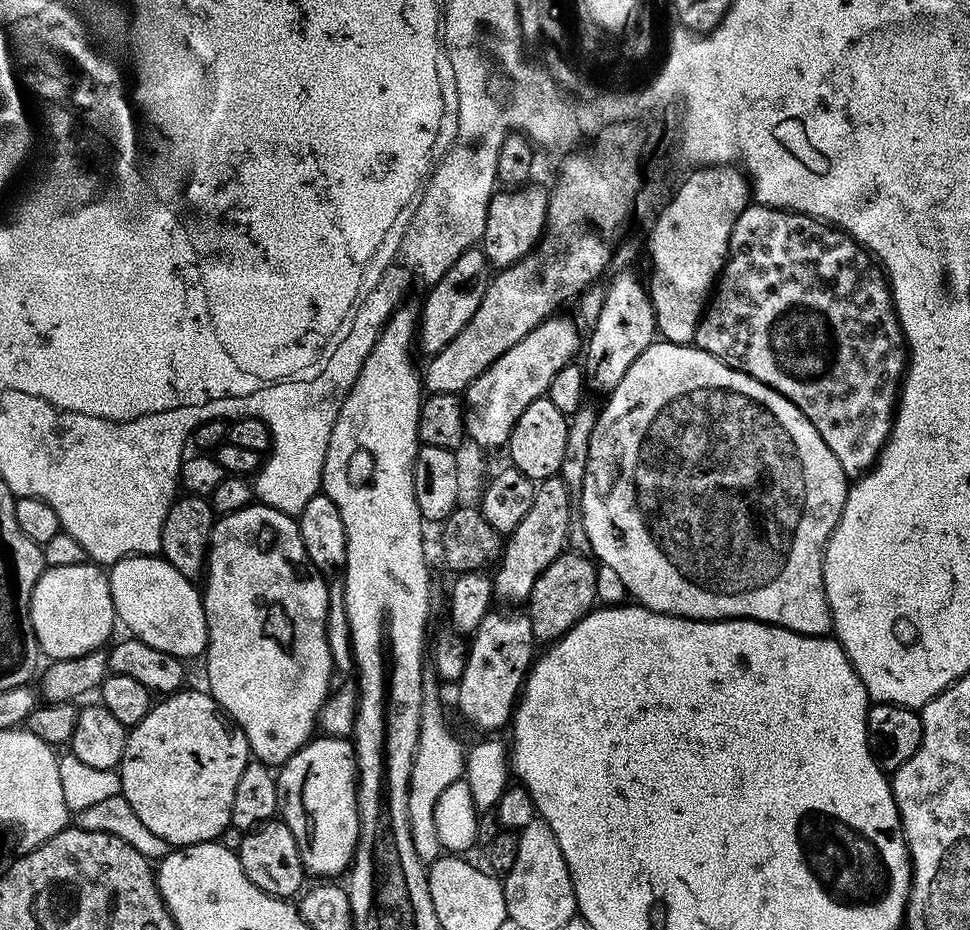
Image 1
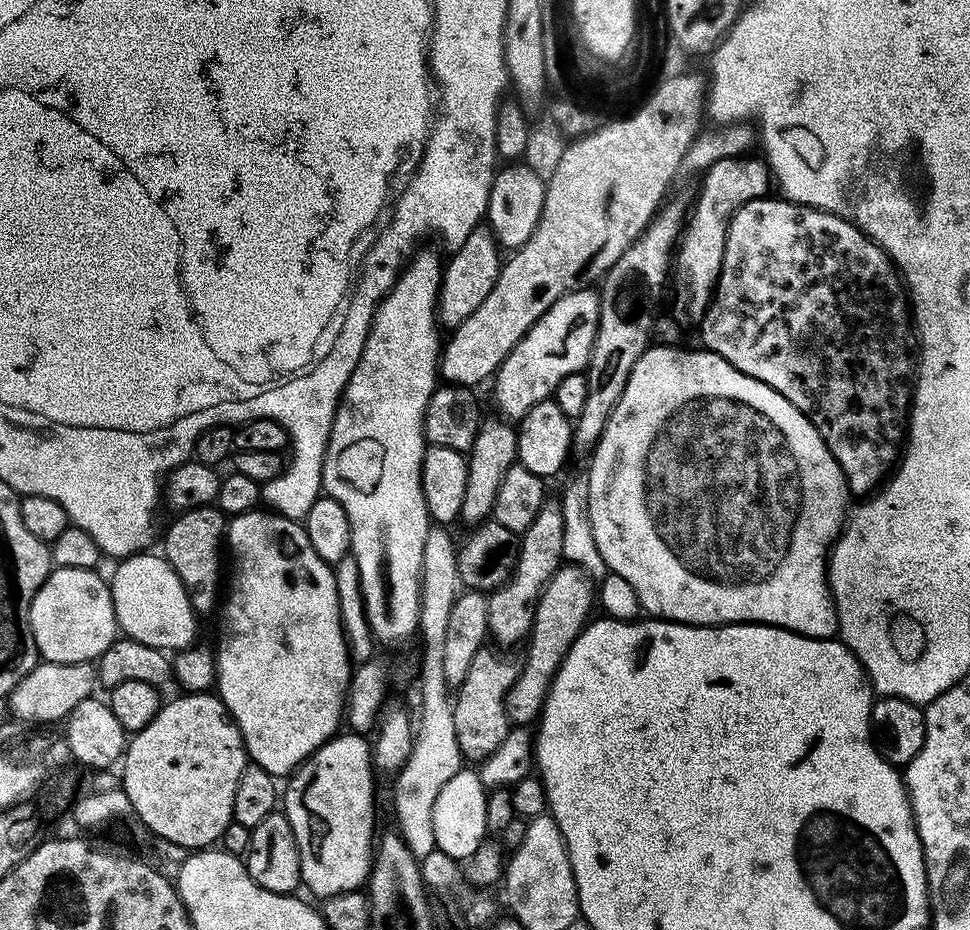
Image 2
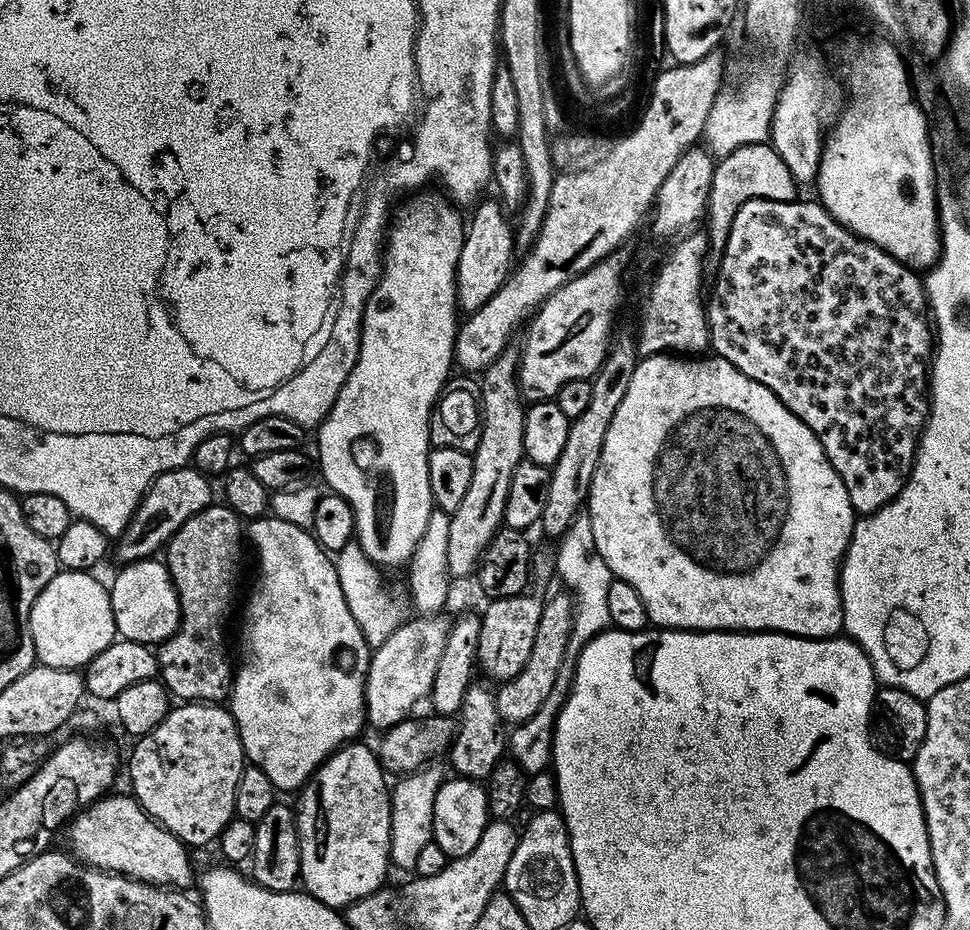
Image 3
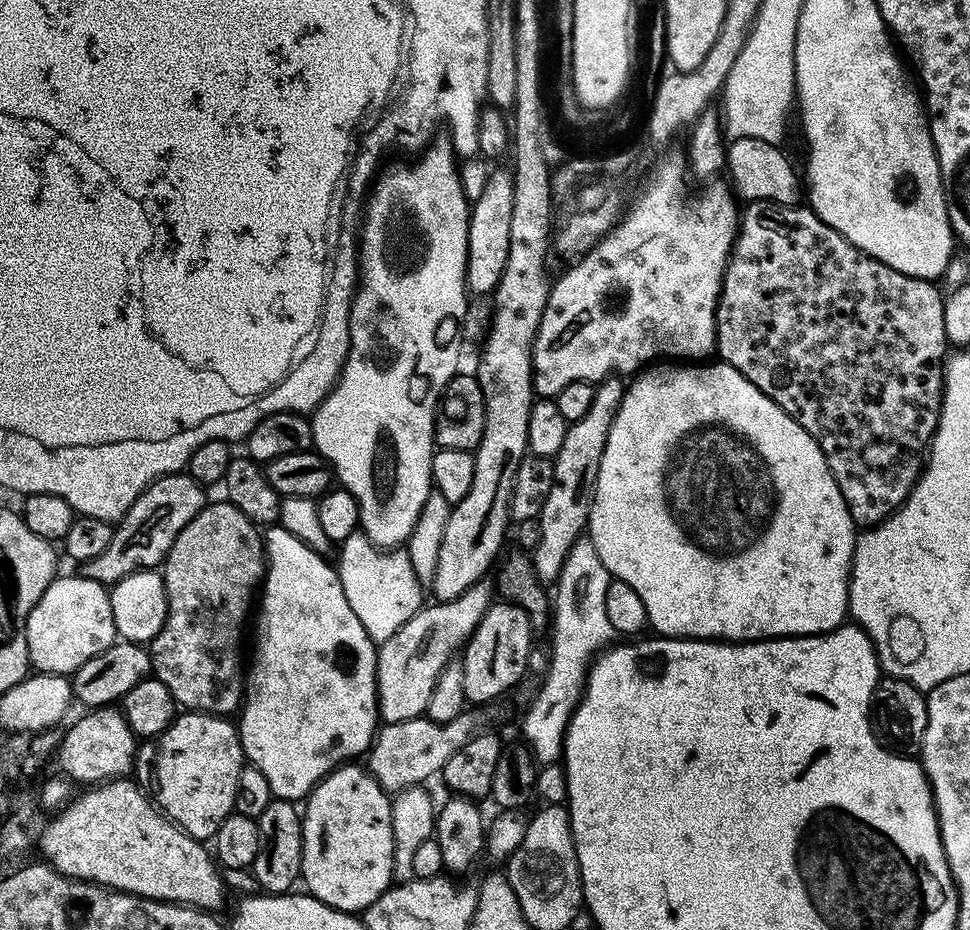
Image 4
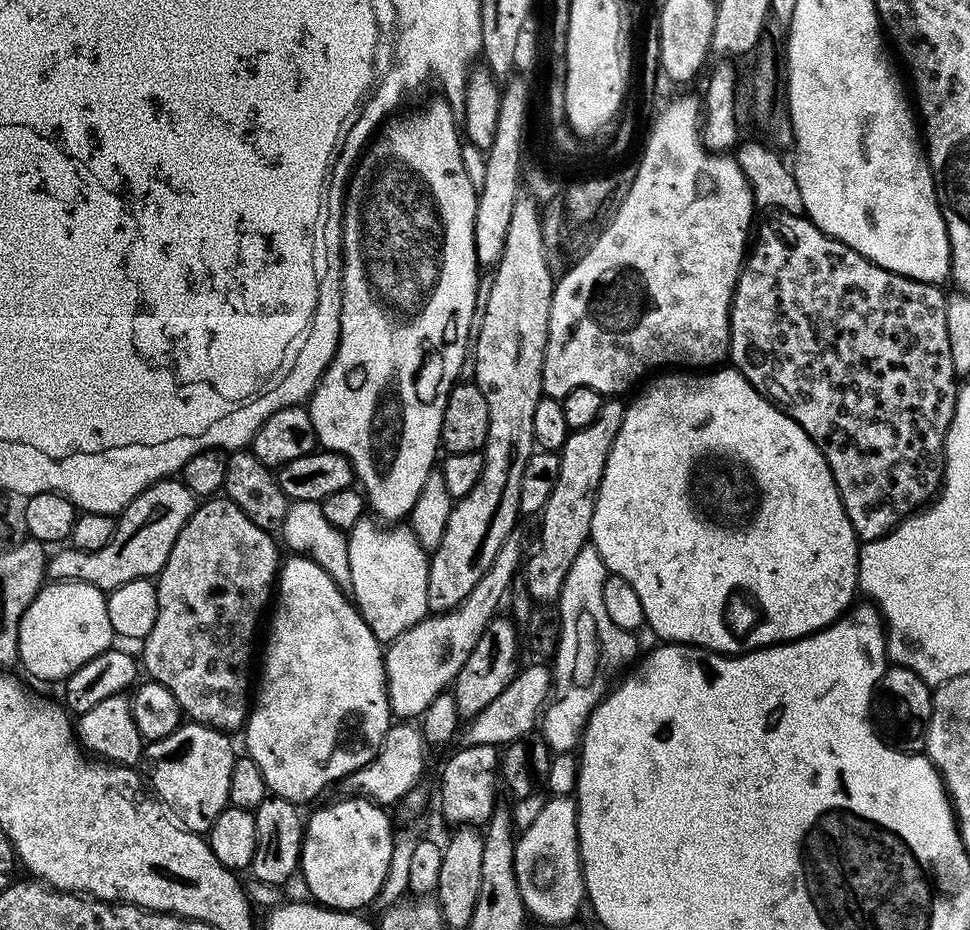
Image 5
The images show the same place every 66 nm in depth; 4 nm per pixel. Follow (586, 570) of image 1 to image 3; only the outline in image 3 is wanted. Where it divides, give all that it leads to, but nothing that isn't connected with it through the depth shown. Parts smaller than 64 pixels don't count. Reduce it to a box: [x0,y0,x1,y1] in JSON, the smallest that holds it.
[495,592,573,726]

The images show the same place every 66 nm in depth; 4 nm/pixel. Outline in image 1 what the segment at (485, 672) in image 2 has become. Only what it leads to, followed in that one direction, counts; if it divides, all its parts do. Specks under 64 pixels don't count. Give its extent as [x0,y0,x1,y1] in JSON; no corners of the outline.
[456,610,538,732]

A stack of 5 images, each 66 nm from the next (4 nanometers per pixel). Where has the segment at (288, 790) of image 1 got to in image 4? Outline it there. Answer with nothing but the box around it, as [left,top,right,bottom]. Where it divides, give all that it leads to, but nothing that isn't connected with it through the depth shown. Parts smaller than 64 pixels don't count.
[302,762,394,914]

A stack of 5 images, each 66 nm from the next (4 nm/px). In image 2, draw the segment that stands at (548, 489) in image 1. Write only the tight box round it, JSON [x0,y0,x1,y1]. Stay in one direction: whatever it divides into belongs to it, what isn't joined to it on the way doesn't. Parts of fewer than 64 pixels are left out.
[488,502,562,645]

